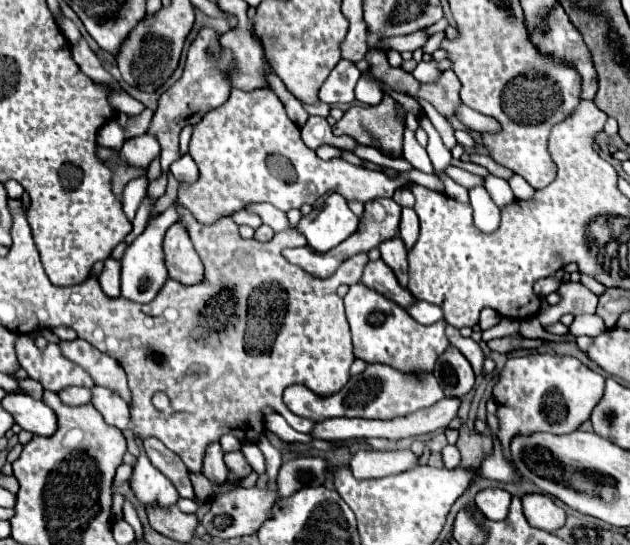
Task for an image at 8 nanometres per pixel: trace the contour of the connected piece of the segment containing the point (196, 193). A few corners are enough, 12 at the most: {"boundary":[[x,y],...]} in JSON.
{"boundary":[[269,90],[231,92],[195,124],[203,224],[247,202],[283,212],[333,190],[391,198],[393,180],[321,160]]}

